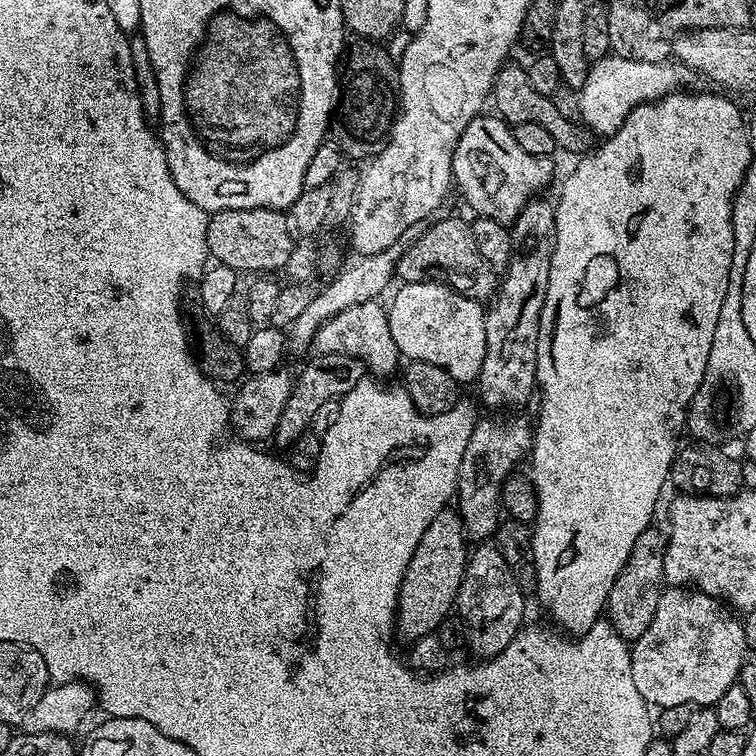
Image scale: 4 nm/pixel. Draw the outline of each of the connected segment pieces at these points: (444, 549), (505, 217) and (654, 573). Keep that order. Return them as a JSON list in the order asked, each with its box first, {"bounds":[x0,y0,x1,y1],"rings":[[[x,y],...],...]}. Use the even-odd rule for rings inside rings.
[{"bounds":[394,507,470,642],"rings":[[[451,507],[444,508],[438,518],[426,526],[426,534],[422,534],[422,542],[418,542],[400,583],[394,621],[395,631],[399,635],[401,632],[408,642],[415,642],[439,629],[438,626],[447,618],[448,611],[453,611],[469,555],[470,541],[464,535],[464,523],[459,511]]]},{"bounds":[452,114,552,225],"rings":[[[481,114],[462,130],[455,150],[452,151],[452,174],[454,177],[455,191],[460,191],[460,196],[473,208],[476,216],[494,218],[494,222],[511,225],[518,218],[520,211],[530,201],[541,195],[540,192],[552,180],[552,156],[535,156],[526,154],[522,146],[514,139],[512,128],[500,119],[499,115]]]},{"bounds":[606,526,666,642],"rings":[[[650,526],[634,542],[634,550],[630,550],[630,558],[626,558],[626,566],[622,566],[622,574],[614,578],[614,586],[610,586],[606,619],[620,637],[626,642],[635,642],[646,634],[646,626],[654,622],[654,610],[658,610],[660,594],[665,587],[664,578],[664,546],[666,536],[656,526]]]}]

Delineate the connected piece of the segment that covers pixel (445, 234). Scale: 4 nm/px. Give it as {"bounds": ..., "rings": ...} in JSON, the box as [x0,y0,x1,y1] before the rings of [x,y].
{"bounds":[396,216,498,302],"rings":[[[448,216],[425,227],[422,238],[414,242],[398,262],[396,276],[405,284],[443,282],[458,294],[481,302],[491,301],[498,287],[497,273],[484,261],[482,254],[478,254],[471,223],[456,216]]]}

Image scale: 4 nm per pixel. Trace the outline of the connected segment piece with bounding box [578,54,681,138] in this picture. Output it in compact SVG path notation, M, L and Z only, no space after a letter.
M613 54L597 60L588 69L586 82L578 90L580 98L579 119L600 138L607 138L618 131L622 122L639 104L649 104L651 100L661 100L675 93L681 86L680 80L672 72L657 66L651 60L631 60Z

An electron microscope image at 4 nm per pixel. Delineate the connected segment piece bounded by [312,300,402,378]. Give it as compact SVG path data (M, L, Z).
M371 300L334 314L334 318L330 318L317 330L312 339L312 348L320 354L333 352L343 356L355 356L364 363L365 369L373 377L384 378L380 376L390 375L395 370L396 363L401 363L402 357L390 334L387 311L383 307L379 308L380 306L377 301Z

